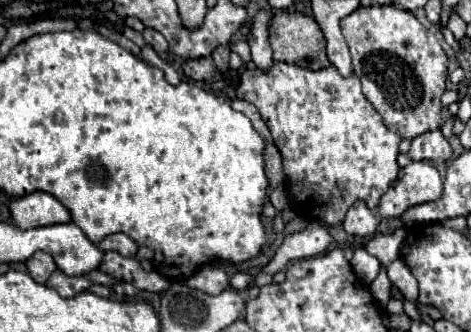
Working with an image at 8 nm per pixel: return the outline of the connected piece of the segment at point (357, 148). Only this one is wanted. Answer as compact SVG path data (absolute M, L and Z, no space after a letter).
M275 62L269 72L245 70L237 86L237 98L255 104L261 112L283 158L289 202L297 214L307 220L323 220L327 226L341 224L347 208L355 200L363 200L371 210L375 210L381 196L389 190L389 184L393 184L399 174L397 154L401 138L385 128L377 110L365 100L361 82L355 74L343 78L333 66L313 72L295 64Z

